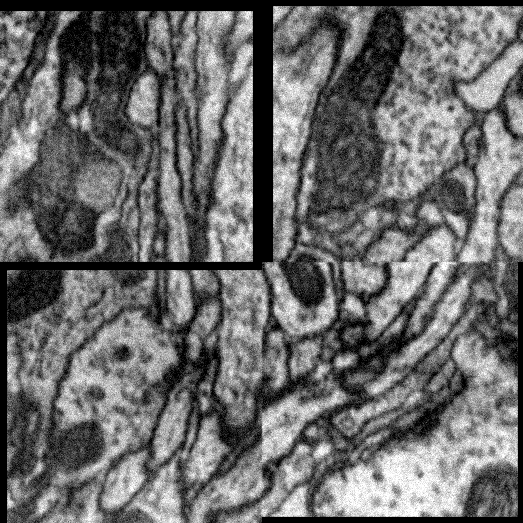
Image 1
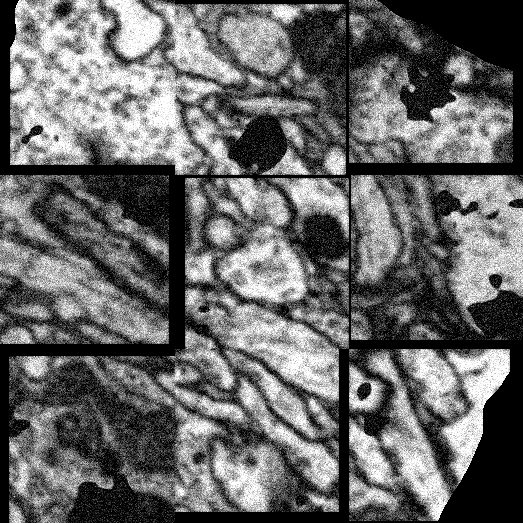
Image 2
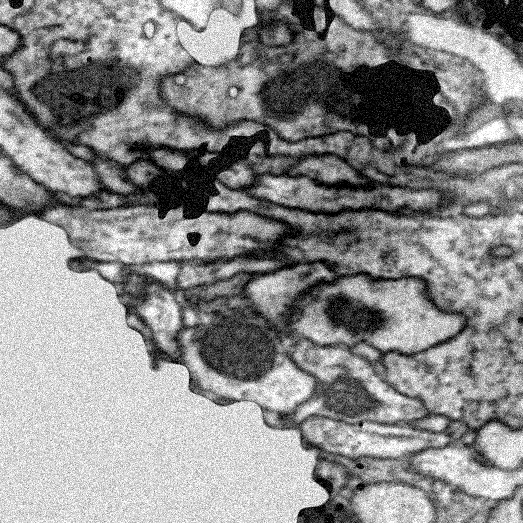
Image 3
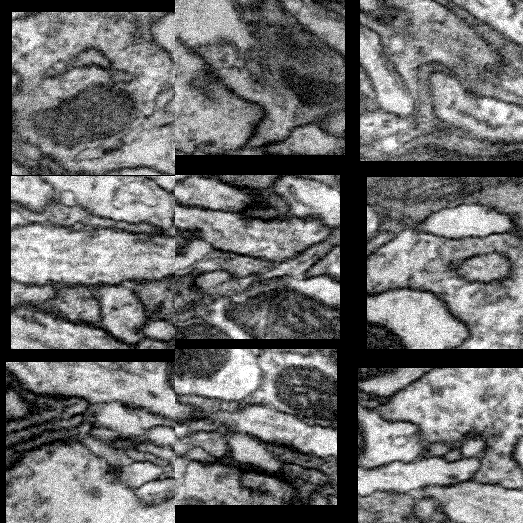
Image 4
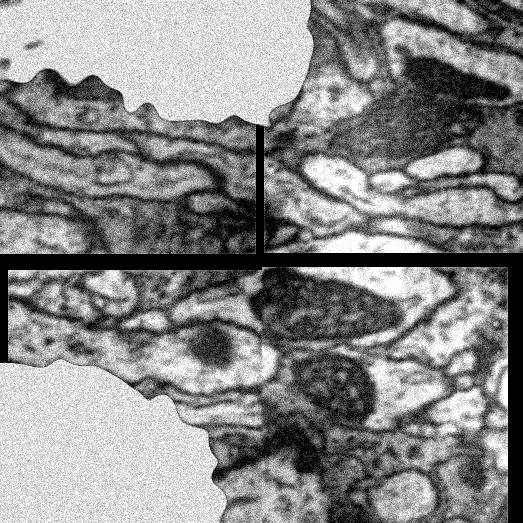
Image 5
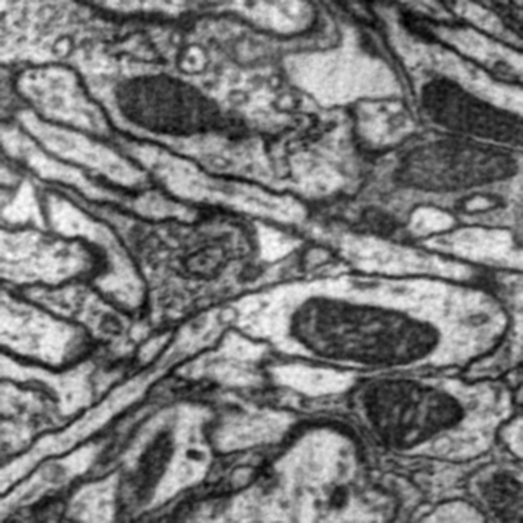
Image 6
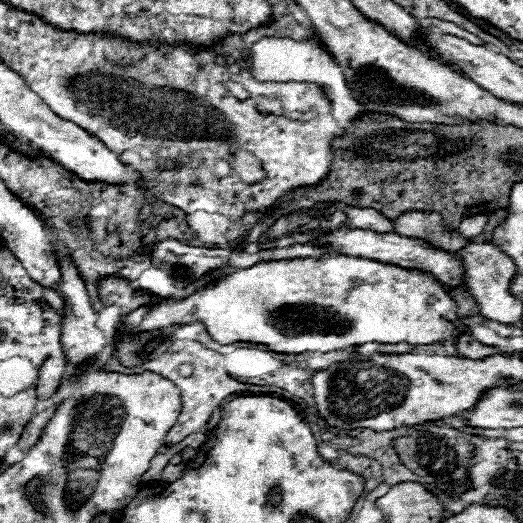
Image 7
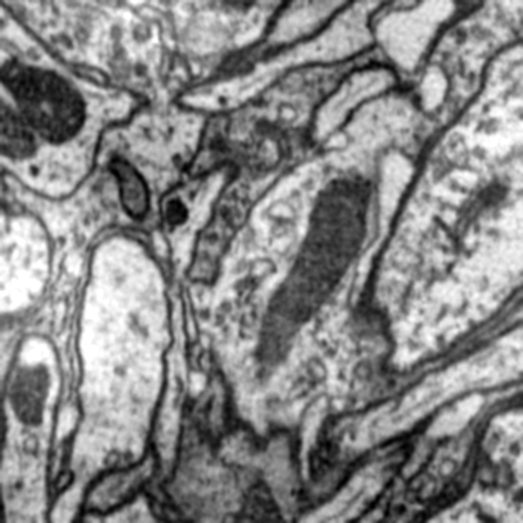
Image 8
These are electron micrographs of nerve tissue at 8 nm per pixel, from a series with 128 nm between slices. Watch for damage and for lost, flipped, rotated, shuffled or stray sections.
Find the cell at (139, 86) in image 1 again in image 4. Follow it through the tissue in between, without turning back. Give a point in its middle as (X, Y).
(364, 44)

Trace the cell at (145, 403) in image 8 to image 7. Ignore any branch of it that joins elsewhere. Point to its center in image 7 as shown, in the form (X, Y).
(321, 305)

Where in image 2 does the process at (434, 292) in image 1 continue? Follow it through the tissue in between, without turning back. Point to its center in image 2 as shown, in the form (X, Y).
(178, 39)

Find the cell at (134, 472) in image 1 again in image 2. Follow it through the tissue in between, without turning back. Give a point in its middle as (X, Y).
(313, 460)

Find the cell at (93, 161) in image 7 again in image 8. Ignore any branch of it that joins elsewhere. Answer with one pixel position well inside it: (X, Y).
(328, 117)

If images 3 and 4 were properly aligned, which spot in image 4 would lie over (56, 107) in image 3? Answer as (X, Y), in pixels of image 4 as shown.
(31, 139)

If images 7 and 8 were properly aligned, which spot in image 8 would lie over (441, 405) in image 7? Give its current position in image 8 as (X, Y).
(6, 449)

